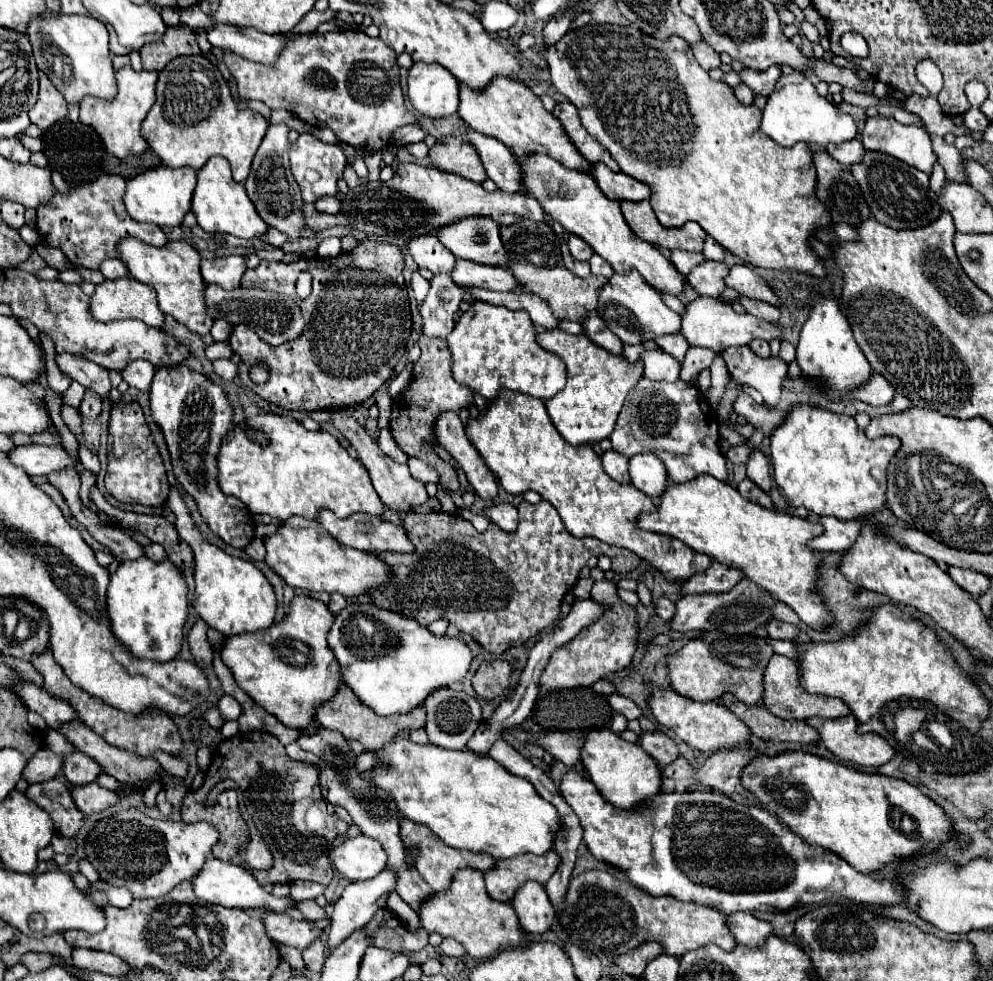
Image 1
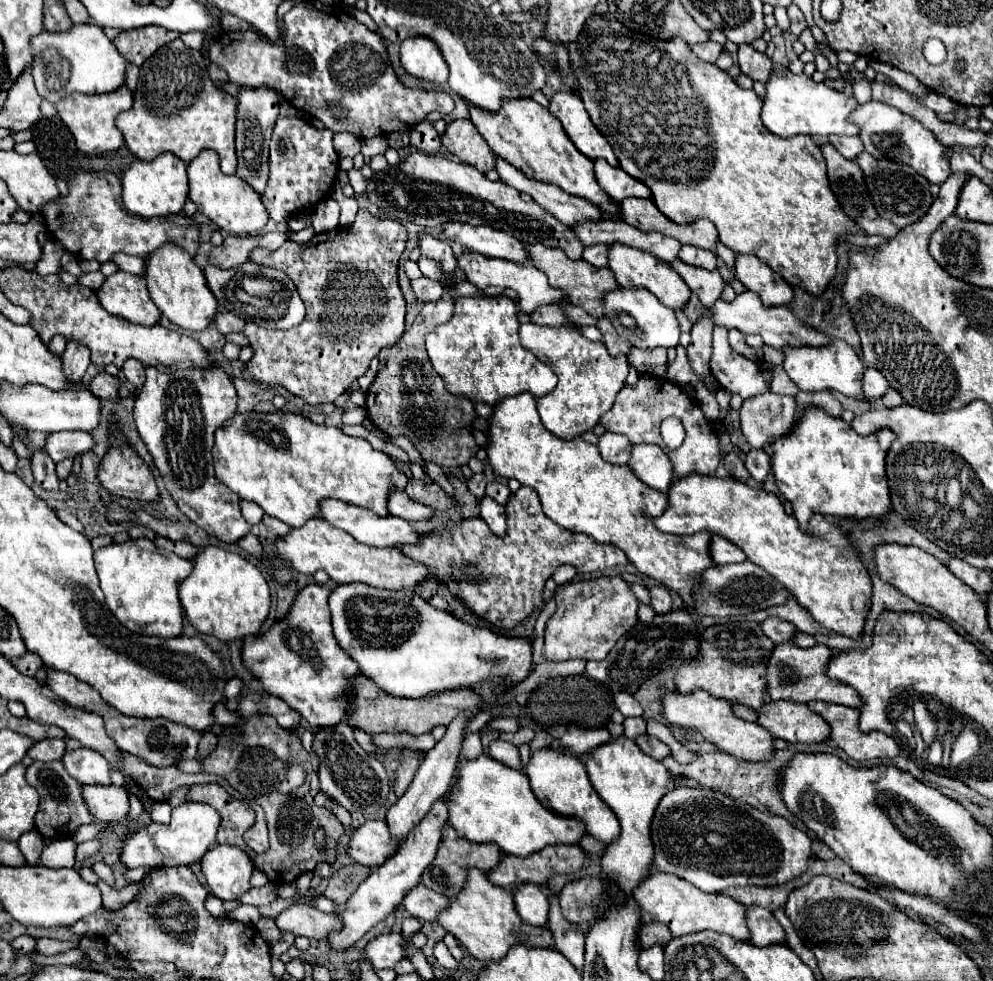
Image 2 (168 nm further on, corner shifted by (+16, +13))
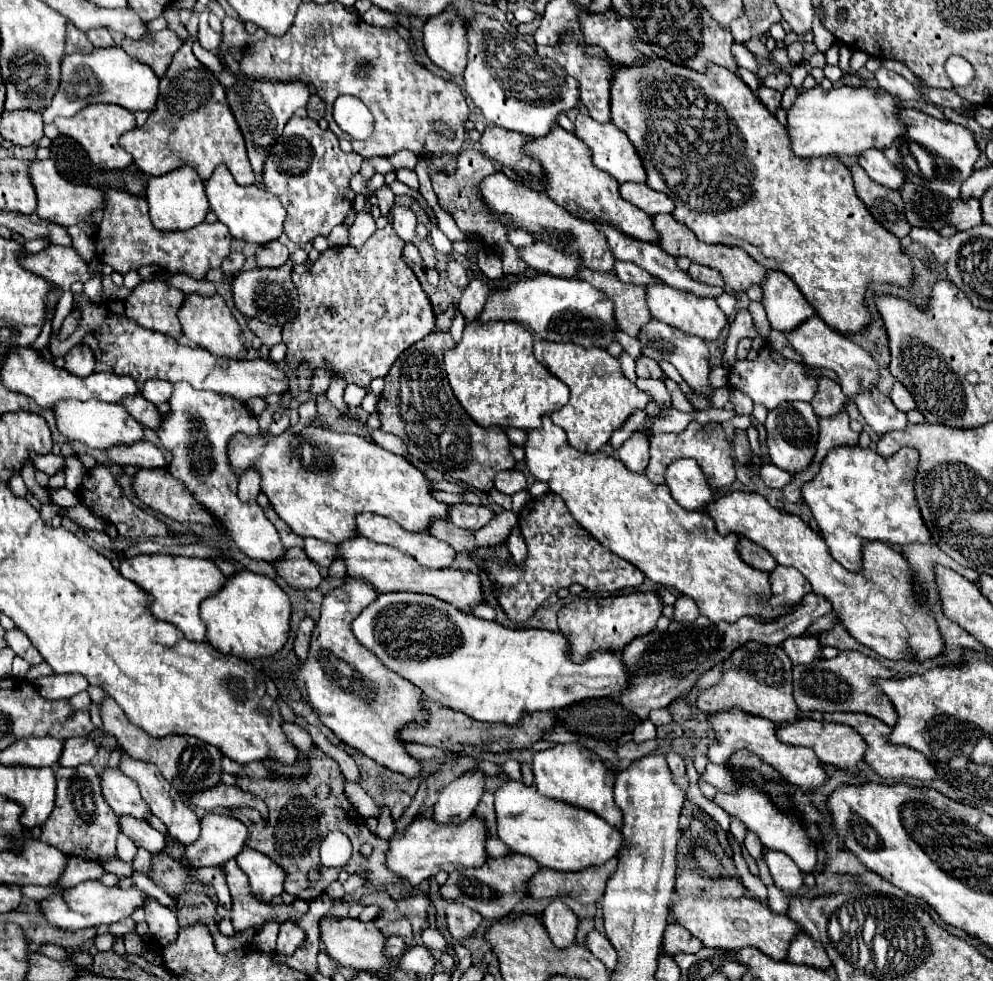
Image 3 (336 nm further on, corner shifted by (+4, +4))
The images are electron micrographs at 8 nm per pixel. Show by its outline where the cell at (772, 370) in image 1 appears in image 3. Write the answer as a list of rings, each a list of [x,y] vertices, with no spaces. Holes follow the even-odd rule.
[[[764,346],[756,360],[736,360],[736,364],[730,370],[728,384],[730,388],[738,388],[744,394],[748,394],[754,404],[762,404],[768,410],[774,410],[778,404],[788,400],[806,400],[810,402],[818,388],[818,376],[810,376],[806,364],[796,364],[788,358],[784,358],[776,348]]]

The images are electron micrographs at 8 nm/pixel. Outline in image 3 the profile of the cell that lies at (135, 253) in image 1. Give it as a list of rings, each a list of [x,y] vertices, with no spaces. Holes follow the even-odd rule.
[[[188,294],[184,306],[178,312],[180,324],[182,324],[182,332],[200,348],[208,350],[210,354],[218,356],[218,358],[232,358],[232,360],[244,360],[246,358],[246,346],[244,346],[244,336],[242,330],[236,322],[236,318],[232,316],[230,308],[226,306],[226,302],[222,300],[222,296],[212,296],[212,298],[204,298],[200,294]]]

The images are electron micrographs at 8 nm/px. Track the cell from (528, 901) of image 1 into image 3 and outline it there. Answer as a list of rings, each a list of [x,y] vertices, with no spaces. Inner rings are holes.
[[[552,900],[542,914],[542,922],[558,948],[568,948],[576,938],[578,916],[560,900]]]

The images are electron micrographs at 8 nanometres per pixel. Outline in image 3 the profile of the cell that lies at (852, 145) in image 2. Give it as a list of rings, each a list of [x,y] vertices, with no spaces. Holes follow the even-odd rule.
[[[866,150],[864,154],[858,156],[858,160],[860,160],[860,166],[866,170],[866,174],[874,182],[878,182],[890,190],[900,190],[902,184],[906,182],[902,170],[896,164],[892,164],[884,156],[882,150]]]

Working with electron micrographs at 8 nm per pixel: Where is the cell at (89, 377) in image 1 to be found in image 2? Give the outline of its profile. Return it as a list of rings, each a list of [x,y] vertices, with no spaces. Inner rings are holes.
[[[100,371],[90,383],[88,389],[100,397],[100,399],[118,399],[118,377],[108,375],[106,371]]]

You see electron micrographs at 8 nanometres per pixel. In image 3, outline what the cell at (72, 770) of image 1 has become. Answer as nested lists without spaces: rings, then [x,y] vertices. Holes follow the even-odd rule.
[[[104,768],[100,782],[102,782],[104,798],[112,806],[112,810],[116,810],[116,814],[134,816],[138,820],[146,820],[152,814],[150,806],[146,804],[146,800],[138,790],[138,784],[132,782],[120,770]]]

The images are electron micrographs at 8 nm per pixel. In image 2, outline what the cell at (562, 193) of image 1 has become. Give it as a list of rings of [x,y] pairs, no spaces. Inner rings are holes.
[[[614,241],[614,243],[608,245],[608,267],[614,273],[618,285],[622,285],[622,287],[646,287],[648,291],[652,291],[670,309],[684,307],[684,303],[690,297],[688,285],[684,285],[684,279],[672,269],[672,265],[658,259],[658,257],[654,257],[648,251],[628,247],[628,245],[620,243],[620,241]]]

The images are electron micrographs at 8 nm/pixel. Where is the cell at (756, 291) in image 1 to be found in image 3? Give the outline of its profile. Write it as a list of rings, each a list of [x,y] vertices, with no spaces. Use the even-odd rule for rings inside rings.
[[[770,270],[764,280],[764,308],[774,330],[792,332],[816,312],[798,290],[798,286],[784,274]]]

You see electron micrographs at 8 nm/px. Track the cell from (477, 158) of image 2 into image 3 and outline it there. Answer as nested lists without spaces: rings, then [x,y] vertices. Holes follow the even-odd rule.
[[[488,126],[480,138],[480,150],[500,166],[522,168],[534,178],[544,178],[544,168],[540,166],[540,162],[524,152],[526,142],[528,138],[520,132]]]

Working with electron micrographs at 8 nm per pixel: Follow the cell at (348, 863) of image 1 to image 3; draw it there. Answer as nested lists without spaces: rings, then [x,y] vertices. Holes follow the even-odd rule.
[[[470,816],[460,824],[436,824],[428,818],[414,818],[404,832],[396,832],[390,838],[390,850],[386,854],[388,868],[402,874],[412,886],[418,886],[440,870],[450,874],[454,870],[480,868],[486,860],[486,824],[478,816]]]

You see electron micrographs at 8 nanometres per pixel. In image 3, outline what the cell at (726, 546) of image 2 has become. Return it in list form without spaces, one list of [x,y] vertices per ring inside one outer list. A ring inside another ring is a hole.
[[[744,536],[740,538],[738,552],[740,552],[740,556],[742,556],[748,564],[752,564],[752,566],[758,568],[758,570],[772,572],[772,570],[778,566],[778,562],[772,558],[772,554],[770,554],[768,550],[764,550],[762,546],[754,544],[752,540],[748,540],[748,538],[744,538]]]

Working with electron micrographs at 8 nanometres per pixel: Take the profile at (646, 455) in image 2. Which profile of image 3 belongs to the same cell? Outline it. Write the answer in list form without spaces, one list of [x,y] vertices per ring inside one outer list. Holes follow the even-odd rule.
[[[692,458],[672,462],[666,470],[666,484],[672,490],[672,498],[686,510],[706,510],[706,506],[716,500],[714,488]]]

